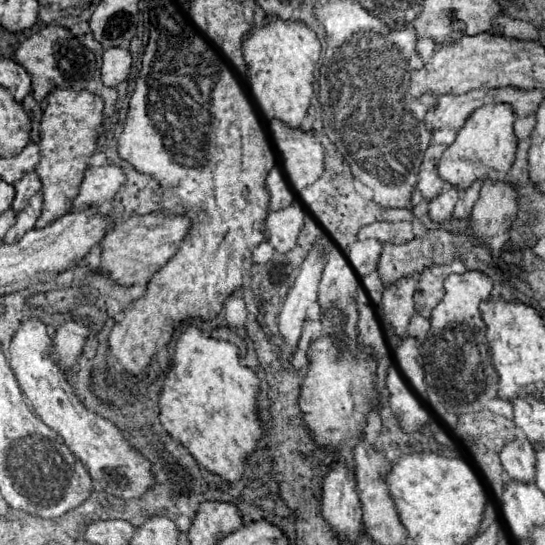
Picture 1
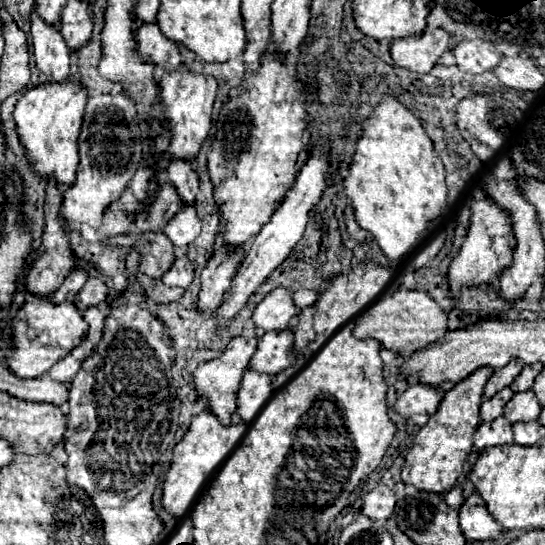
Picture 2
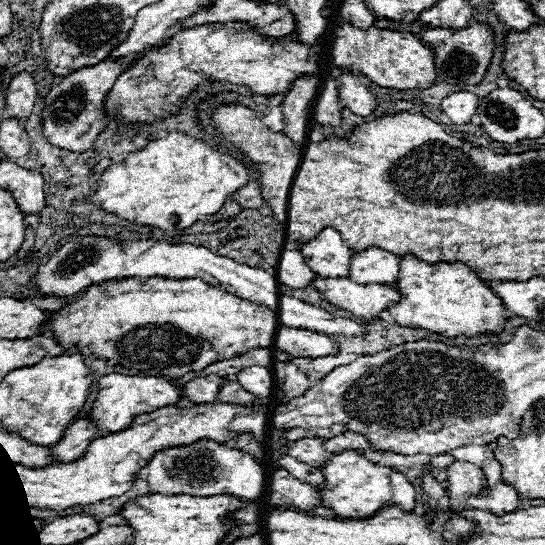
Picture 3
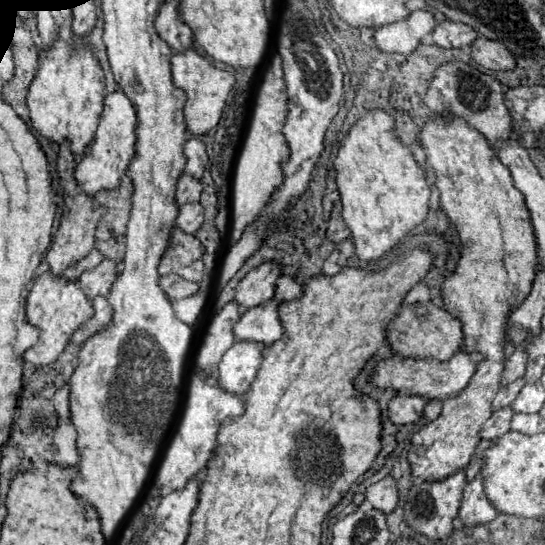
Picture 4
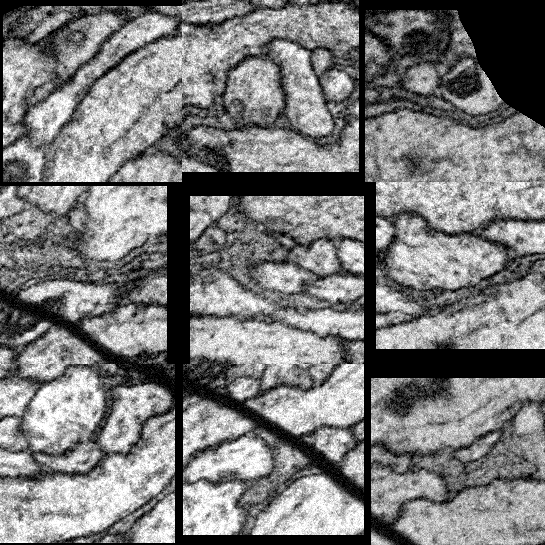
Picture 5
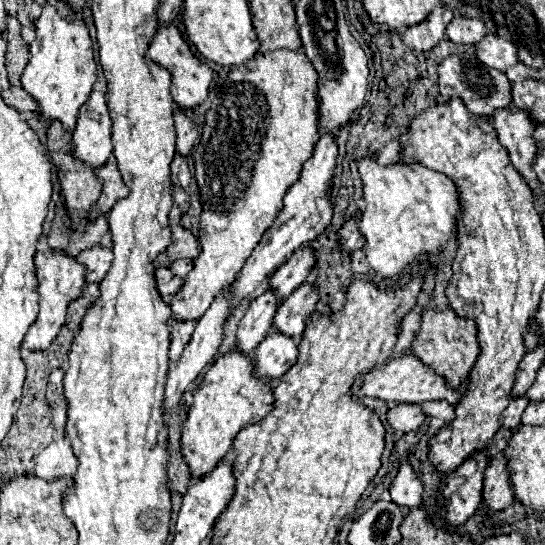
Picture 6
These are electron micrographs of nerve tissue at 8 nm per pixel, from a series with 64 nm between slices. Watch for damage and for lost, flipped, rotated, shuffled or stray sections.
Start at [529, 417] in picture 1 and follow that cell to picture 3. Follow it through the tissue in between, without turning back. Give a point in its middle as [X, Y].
[110, 544]

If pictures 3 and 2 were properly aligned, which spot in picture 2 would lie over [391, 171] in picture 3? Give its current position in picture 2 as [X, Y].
[333, 414]

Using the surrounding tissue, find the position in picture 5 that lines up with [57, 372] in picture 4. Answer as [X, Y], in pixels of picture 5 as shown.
[451, 466]

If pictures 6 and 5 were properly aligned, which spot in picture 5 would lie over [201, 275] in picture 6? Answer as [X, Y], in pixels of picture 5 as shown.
[308, 356]

